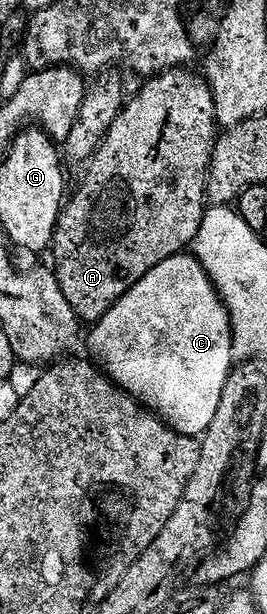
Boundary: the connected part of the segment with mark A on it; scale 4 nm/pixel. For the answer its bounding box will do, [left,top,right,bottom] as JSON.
[53,67,220,325]

